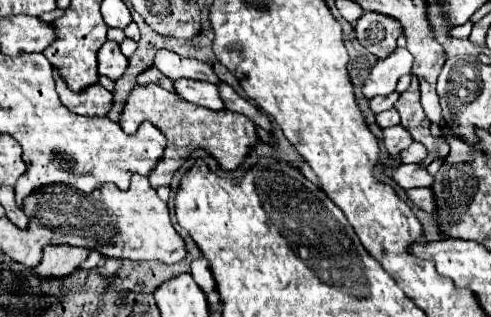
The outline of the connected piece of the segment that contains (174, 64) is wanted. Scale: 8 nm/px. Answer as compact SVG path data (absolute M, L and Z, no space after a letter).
M170 50L158 52L154 66L164 76L168 76L172 80L190 78L190 80L206 80L206 82L212 82L212 84L220 84L220 78L216 76L216 72L206 62L200 62L200 60L194 60L194 58L184 58L184 56L170 52Z

